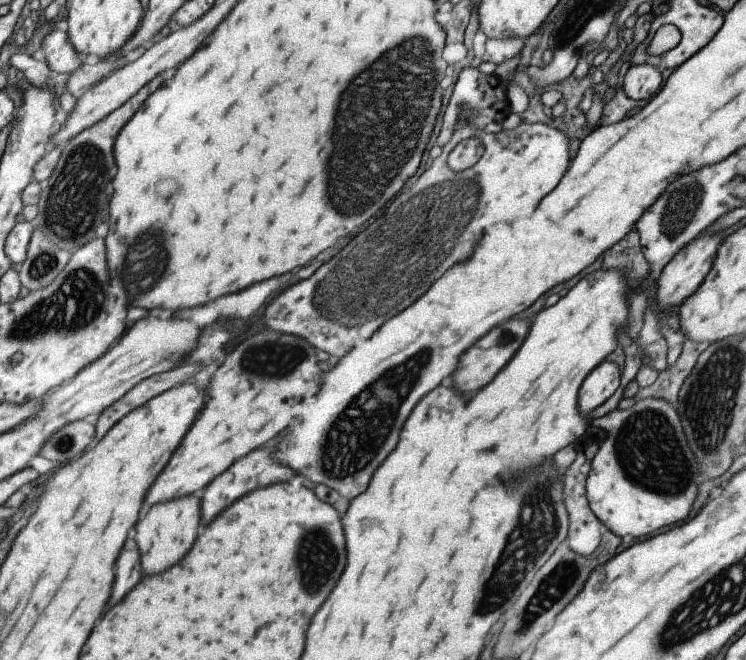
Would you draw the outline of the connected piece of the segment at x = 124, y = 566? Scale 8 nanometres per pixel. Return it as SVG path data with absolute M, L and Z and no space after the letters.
M121 550L115 562L115 580L113 580L113 590L111 590L111 598L109 604L119 602L133 584L137 584L141 578L141 568L139 568L139 552L133 550Z

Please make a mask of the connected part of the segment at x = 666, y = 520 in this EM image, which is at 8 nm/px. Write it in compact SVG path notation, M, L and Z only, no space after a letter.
M643 398L643 400L637 400L637 402L635 402L631 408L627 408L627 410L615 409L601 418L590 420L589 425L601 428L605 433L605 437L600 440L596 454L591 459L591 470L584 485L585 497L589 509L595 514L595 518L599 520L604 530L610 531L616 536L627 536L627 534L629 534L629 536L633 536L633 538L645 538L645 536L651 536L653 532L657 532L657 530L661 530L661 528L667 528L667 526L677 524L677 522L681 522L681 520L687 518L689 506L691 506L691 502L693 502L693 498L695 498L695 490L697 490L699 485L699 483L695 482L699 471L698 465L695 464L697 460L693 458L691 450L687 448L688 443L685 439L679 416L677 412L671 408L669 403L665 402L665 400L658 400L657 398Z

